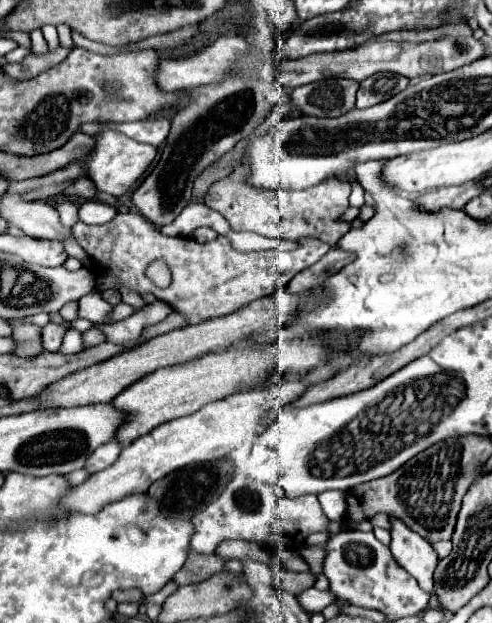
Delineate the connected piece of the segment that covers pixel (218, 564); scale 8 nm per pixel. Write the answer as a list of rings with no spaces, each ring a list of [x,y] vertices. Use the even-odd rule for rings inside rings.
[[[189,550],[185,566],[175,574],[173,580],[177,582],[177,586],[197,584],[197,582],[209,580],[217,572],[225,572],[225,560],[219,554],[205,556],[205,554],[197,554]]]

